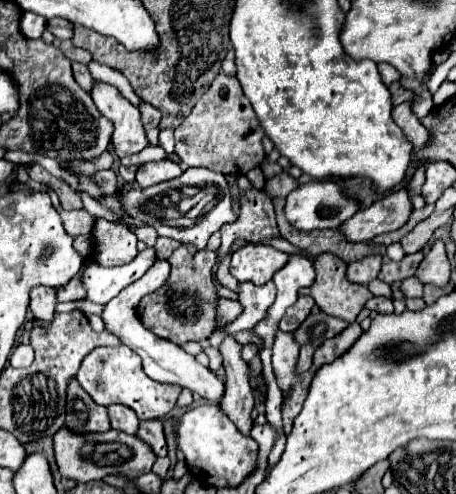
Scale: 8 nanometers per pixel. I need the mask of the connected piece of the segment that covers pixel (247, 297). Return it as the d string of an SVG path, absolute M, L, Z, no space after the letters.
M268 282L264 286L252 286L240 284L238 292L240 304L244 306L244 312L228 326L228 334L236 334L240 330L252 330L268 312L268 308L276 300L276 286L274 282Z

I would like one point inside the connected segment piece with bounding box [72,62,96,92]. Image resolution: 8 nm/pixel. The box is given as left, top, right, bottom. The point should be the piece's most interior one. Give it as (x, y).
(81, 73)

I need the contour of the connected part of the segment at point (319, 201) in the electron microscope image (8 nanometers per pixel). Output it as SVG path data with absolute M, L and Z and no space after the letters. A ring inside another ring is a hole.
M316 180L298 186L286 198L286 218L298 230L324 230L324 228L338 228L348 218L358 212L358 200L344 196L344 188L332 180Z

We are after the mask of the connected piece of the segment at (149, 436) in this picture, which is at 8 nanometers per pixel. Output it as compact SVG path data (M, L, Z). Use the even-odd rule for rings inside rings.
M148 420L140 424L138 436L156 452L156 456L166 456L166 440L162 432L162 422L160 420Z

